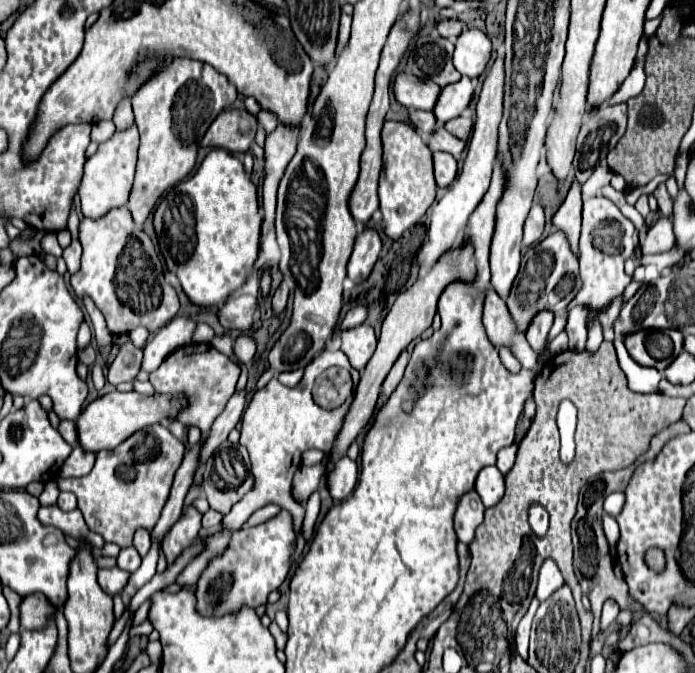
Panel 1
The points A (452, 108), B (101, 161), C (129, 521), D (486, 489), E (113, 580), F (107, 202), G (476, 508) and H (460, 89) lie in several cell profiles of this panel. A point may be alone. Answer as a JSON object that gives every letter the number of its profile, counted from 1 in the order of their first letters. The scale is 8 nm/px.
{"A":1,"B":2,"C":3,"D":4,"E":5,"F":2,"G":6,"H":1}

